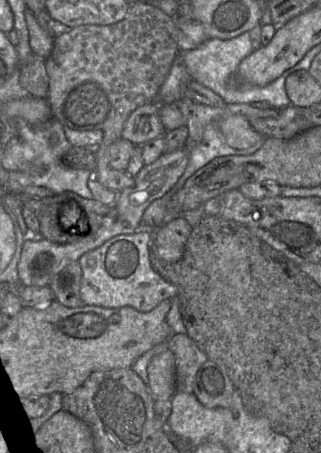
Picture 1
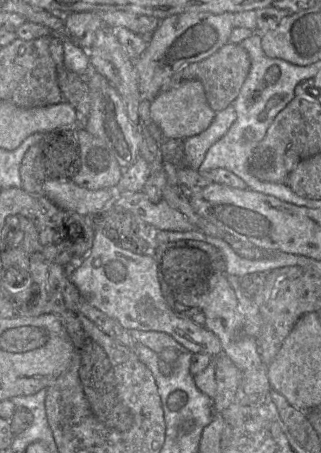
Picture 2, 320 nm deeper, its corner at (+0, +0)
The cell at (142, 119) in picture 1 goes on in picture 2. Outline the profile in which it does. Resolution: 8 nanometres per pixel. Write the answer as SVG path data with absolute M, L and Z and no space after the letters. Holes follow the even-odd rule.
M188 80L170 90L160 91L151 99L149 110L153 122L160 128L164 138L180 140L203 132L216 114L209 106L203 84L199 80Z

